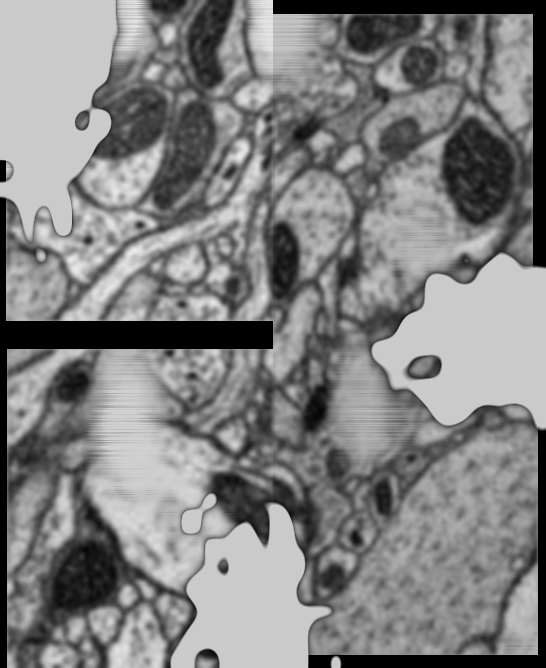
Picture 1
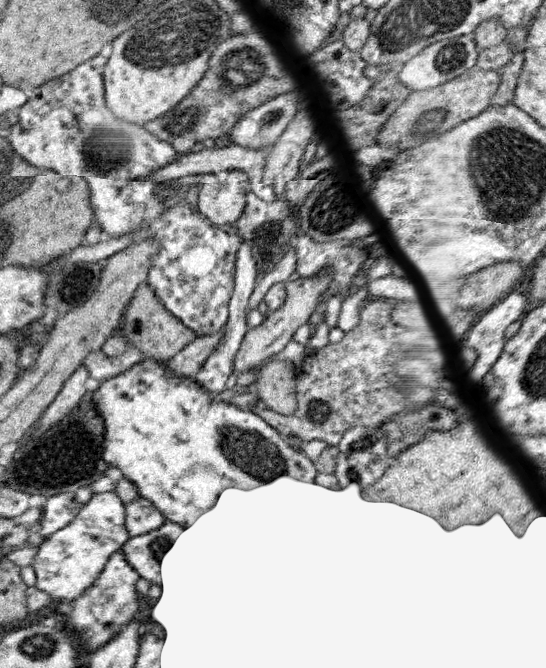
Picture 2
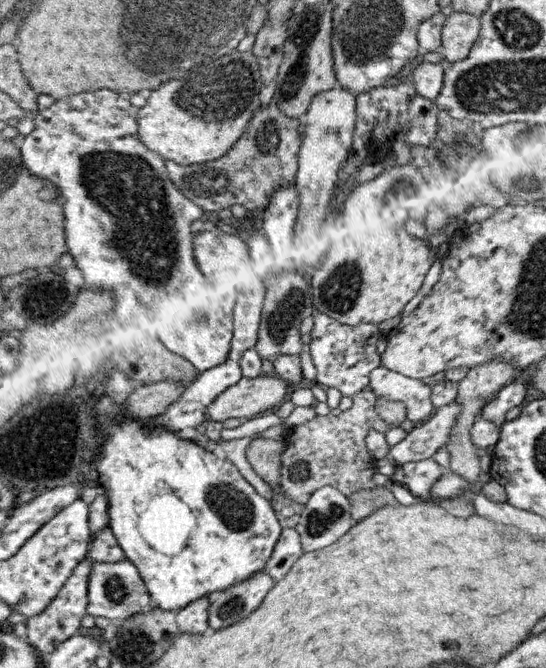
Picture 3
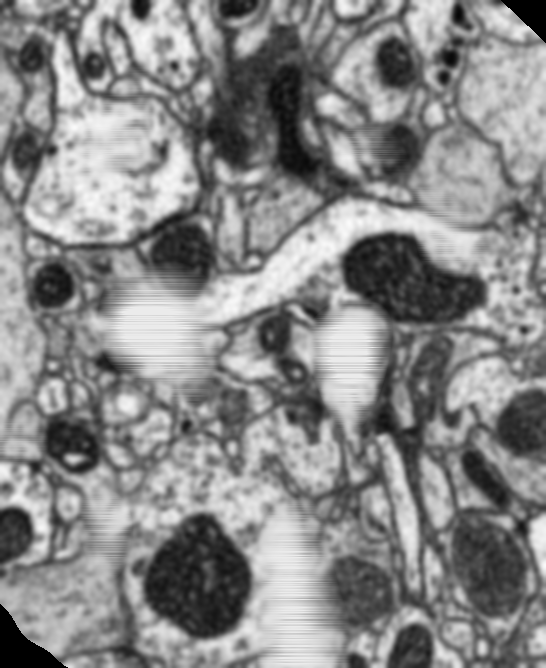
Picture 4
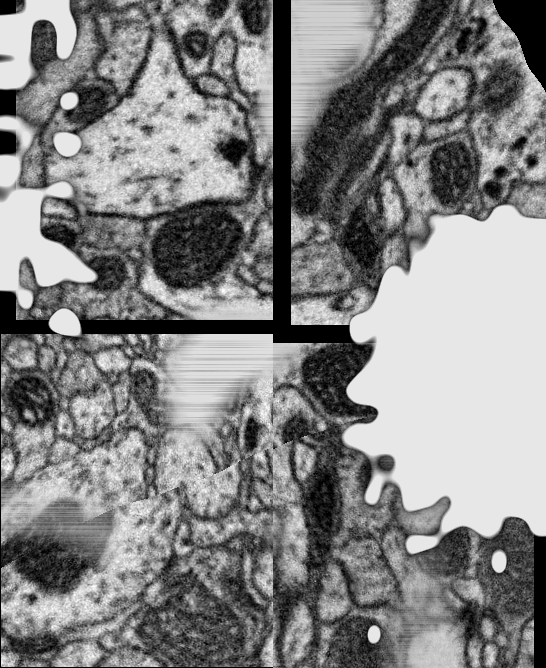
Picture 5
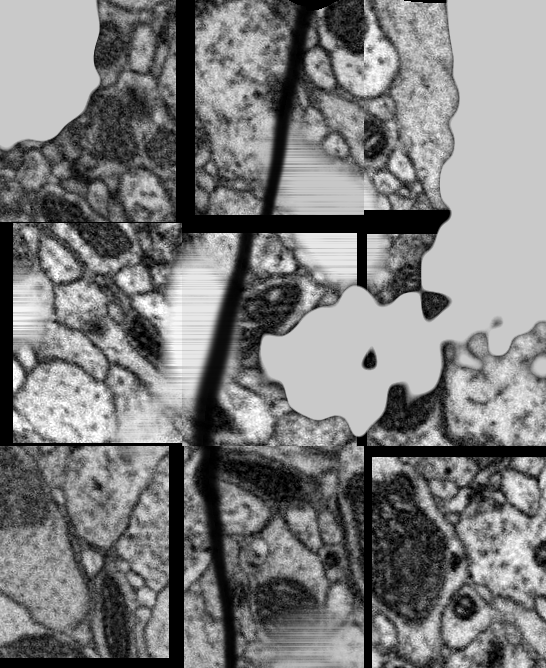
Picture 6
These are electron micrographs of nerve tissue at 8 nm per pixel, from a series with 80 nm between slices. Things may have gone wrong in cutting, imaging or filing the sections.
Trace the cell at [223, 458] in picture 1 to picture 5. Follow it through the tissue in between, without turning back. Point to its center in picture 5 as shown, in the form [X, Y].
[158, 151]

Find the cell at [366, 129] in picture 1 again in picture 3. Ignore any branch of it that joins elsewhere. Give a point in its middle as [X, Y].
[523, 177]

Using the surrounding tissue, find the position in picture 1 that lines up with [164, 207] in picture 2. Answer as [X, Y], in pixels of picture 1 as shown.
[135, 277]

